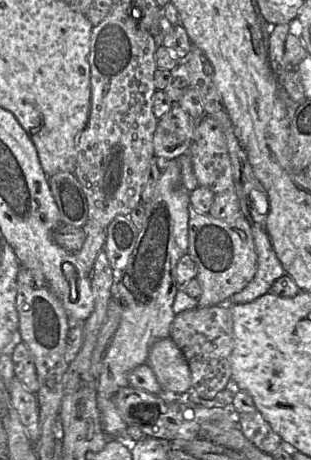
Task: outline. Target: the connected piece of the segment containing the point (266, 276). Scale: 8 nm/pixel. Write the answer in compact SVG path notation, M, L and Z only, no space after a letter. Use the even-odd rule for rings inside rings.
M256 225L251 226L251 233L257 254L257 271L248 285L238 293L221 302L217 306L249 303L264 294L269 293L273 283L285 275L266 232Z

